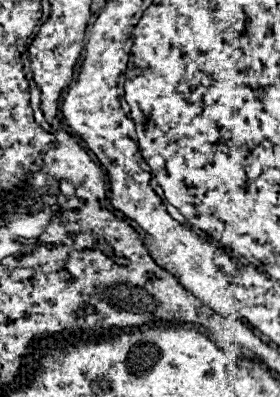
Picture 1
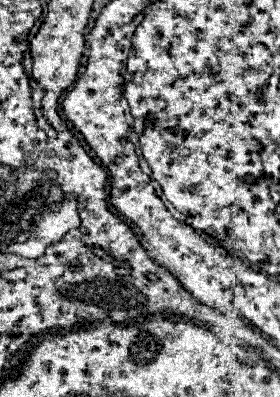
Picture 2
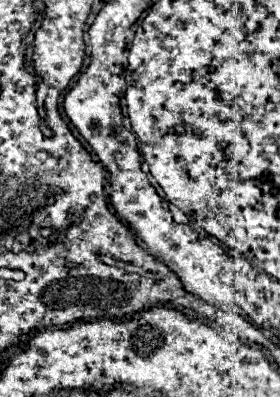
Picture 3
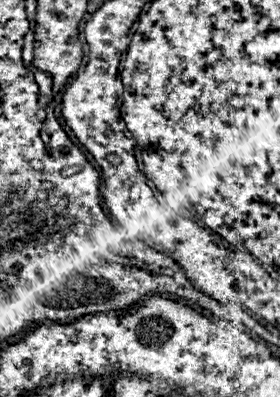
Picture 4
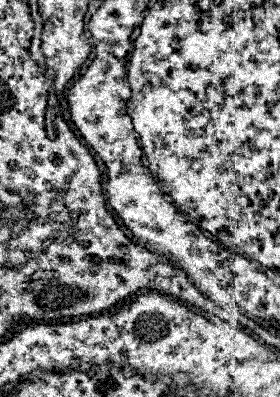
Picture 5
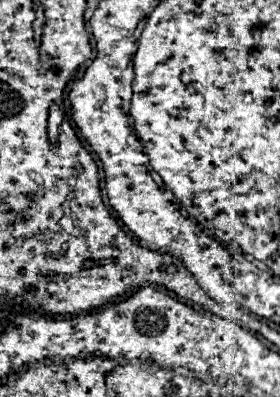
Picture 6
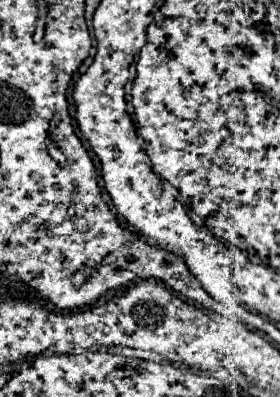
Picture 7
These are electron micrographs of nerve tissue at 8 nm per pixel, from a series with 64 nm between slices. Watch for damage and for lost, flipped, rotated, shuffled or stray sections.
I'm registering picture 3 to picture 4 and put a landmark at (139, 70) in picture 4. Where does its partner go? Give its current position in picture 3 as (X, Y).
(143, 68)

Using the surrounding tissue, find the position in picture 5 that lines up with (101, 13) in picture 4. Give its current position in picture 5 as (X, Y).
(105, 11)

